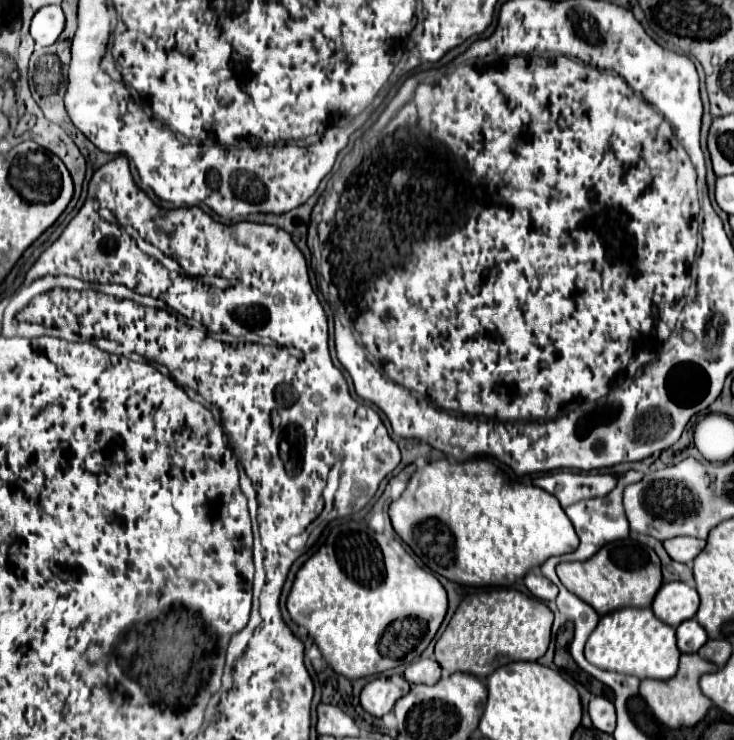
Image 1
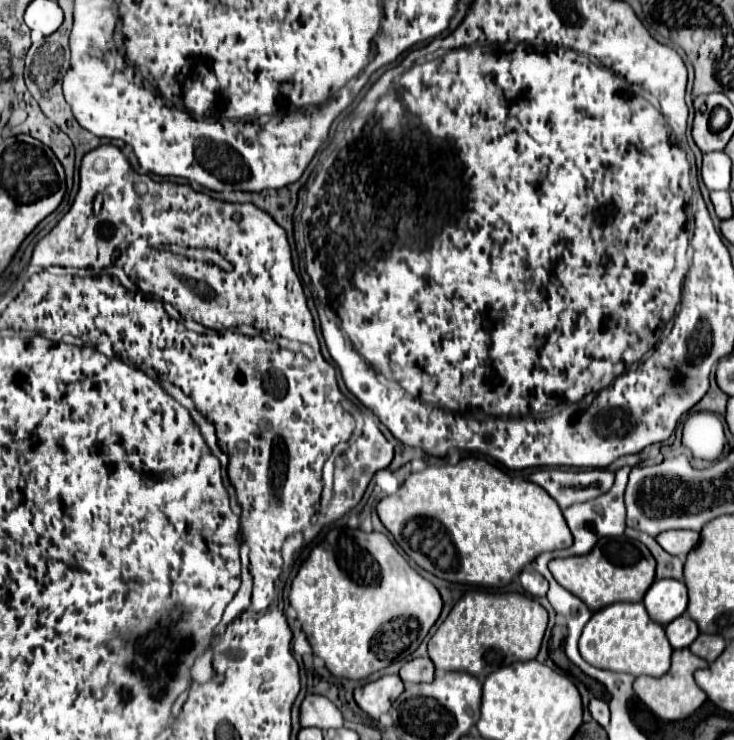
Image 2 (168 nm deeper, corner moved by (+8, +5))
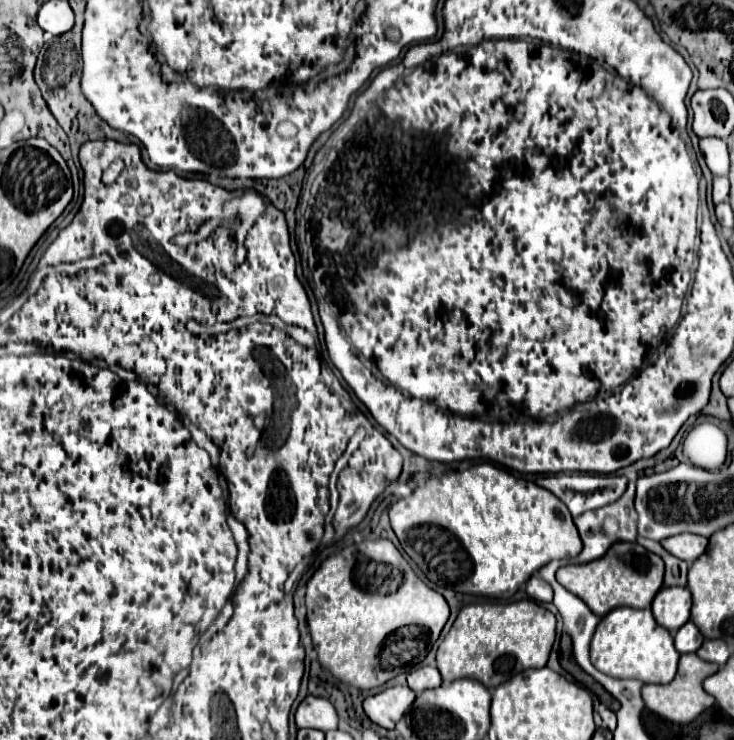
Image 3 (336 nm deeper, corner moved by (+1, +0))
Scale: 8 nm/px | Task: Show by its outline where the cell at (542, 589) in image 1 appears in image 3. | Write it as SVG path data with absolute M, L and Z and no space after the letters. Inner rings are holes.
M533 575L529 581L527 581L527 593L531 599L535 601L541 601L541 603L549 603L553 599L553 589L547 581L543 581L539 575Z

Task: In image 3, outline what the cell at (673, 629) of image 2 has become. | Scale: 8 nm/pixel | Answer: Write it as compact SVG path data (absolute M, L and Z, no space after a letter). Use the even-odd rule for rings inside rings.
M687 621L677 633L675 633L675 649L679 653L695 653L701 643L705 641L705 637L701 635L701 631L691 623Z

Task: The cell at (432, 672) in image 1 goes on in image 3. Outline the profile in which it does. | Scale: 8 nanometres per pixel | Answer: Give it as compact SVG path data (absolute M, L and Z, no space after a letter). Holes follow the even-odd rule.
M421 667L421 669L415 669L407 675L407 683L409 687L419 693L419 691L425 691L425 689L433 689L433 687L439 687L441 685L441 675L437 671L437 667Z

